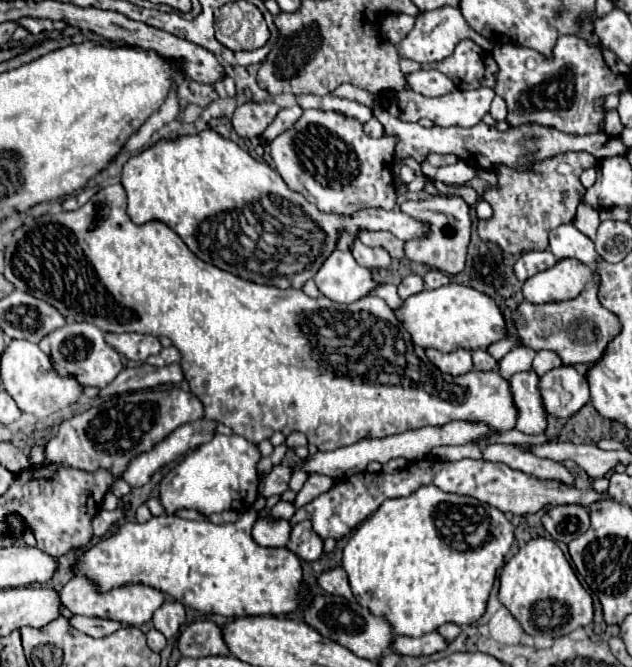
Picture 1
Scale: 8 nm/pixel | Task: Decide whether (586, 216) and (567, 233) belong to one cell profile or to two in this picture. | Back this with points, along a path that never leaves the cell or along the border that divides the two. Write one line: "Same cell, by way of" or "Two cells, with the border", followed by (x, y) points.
Two cells, with the border (572, 223), (580, 232), (583, 232), (594, 241)

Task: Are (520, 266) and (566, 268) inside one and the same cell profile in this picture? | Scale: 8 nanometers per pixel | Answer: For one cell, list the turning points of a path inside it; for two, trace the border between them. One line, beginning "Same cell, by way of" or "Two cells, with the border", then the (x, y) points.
Two cells, with the border (523, 283), (528, 278), (534, 276), (534, 274), (550, 269), (558, 262), (558, 259)

